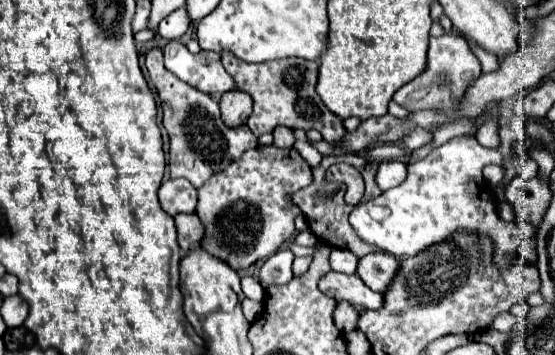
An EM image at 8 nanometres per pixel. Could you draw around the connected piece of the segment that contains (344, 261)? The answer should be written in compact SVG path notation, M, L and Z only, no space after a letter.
M333 247L329 256L329 263L331 270L350 275L350 273L356 273L358 257L348 249Z

